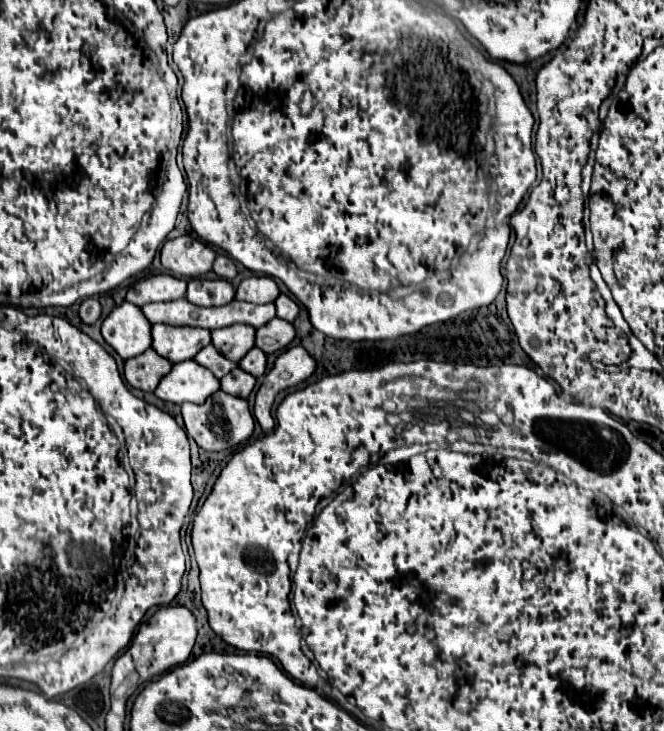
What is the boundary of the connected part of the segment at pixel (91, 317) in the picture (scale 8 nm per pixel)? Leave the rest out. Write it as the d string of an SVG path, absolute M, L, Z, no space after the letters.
M86 298L80 306L80 318L84 324L94 324L100 318L100 302L96 298Z

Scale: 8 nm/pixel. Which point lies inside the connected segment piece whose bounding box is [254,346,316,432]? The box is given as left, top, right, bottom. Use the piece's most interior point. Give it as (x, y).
(295, 365)

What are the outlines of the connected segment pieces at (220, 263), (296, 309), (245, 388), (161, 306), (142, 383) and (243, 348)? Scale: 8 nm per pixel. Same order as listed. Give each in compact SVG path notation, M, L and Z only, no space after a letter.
M220 254L220 256L216 258L216 262L214 262L214 272L216 272L220 278L232 280L232 278L236 276L236 266L234 266L234 262L232 262L228 256Z
M280 294L274 304L276 304L276 316L284 318L288 322L294 322L298 318L298 314L300 314L300 306L286 294Z
M234 368L234 372L226 374L220 380L220 388L224 392L230 392L230 394L240 396L240 398L248 398L254 384L256 384L256 378L252 374L248 374L248 372L244 372L242 368Z
M182 298L182 300L172 300L172 302L150 302L142 306L142 312L152 324L154 322L168 324L168 320L180 318L180 310L190 310L190 302Z
M148 348L140 356L126 360L124 376L126 376L126 382L132 388L138 388L138 390L144 390L144 392L154 392L158 382L170 370L172 370L172 362L166 360L164 356L156 354L154 348Z
M232 324L212 330L212 344L230 360L244 358L256 340L256 330L250 324Z

